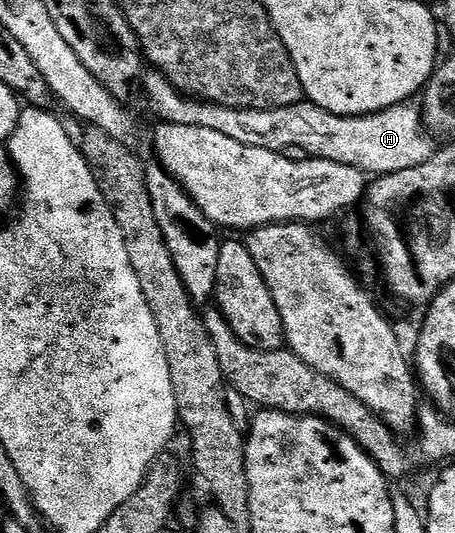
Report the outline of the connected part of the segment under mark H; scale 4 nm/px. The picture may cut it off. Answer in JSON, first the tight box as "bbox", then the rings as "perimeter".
{"bbox":[143,72,434,176],"perimeter":[[[148,72],[143,75],[144,94],[158,114],[160,122],[174,124],[190,124],[194,128],[210,128],[214,132],[222,132],[222,136],[230,136],[230,140],[238,140],[238,144],[250,148],[266,148],[267,150],[284,150],[298,146],[304,148],[309,156],[322,160],[334,160],[334,164],[350,164],[350,168],[358,168],[368,176],[406,172],[406,168],[418,168],[418,164],[426,164],[434,153],[433,135],[429,134],[419,109],[412,104],[391,106],[382,112],[374,112],[366,116],[338,116],[334,112],[326,112],[307,100],[294,104],[290,108],[274,108],[273,110],[235,110],[222,104],[206,102],[191,97],[179,90],[170,80],[159,72]]]}

